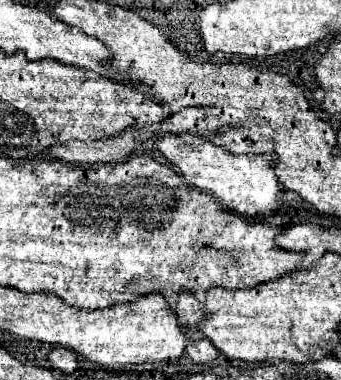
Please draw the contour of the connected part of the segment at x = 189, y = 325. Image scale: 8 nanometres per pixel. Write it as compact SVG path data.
M182 291L175 306L181 326L187 329L197 329L197 322L201 320L201 304L195 295L189 291Z

